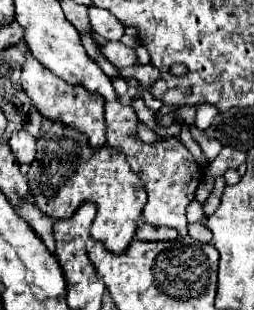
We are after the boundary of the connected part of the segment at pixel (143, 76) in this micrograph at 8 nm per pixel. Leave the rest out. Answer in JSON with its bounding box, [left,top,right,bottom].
[121,65,159,91]

